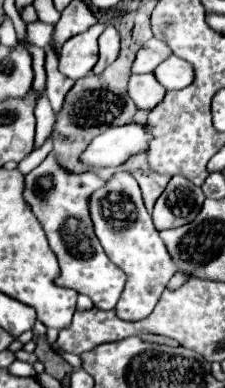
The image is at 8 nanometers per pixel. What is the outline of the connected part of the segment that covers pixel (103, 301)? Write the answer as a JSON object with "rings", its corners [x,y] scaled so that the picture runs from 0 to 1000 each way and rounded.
{"rings":[[[209,402],[120,459],[102,485],[102,510],[182,572],[218,634],[262,665],[271,711],[262,732],[289,742],[324,742],[351,758],[378,758],[413,773],[413,784],[449,799],[502,799],[529,758],[556,732],[556,701],[529,696],[484,665],[458,655],[458,639],[413,598],[413,577],[396,562],[387,510],[413,490],[449,485],[467,469],[422,448],[298,448],[271,428],[253,428],[236,402]]]}

